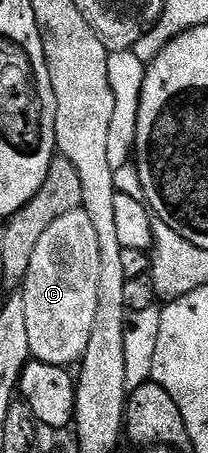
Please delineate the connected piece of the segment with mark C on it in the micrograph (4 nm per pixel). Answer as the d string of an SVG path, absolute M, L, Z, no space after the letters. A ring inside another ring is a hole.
M81 208L60 216L36 244L20 292L26 305L26 332L35 361L66 368L83 358L98 310L101 278L101 248L89 214Z

